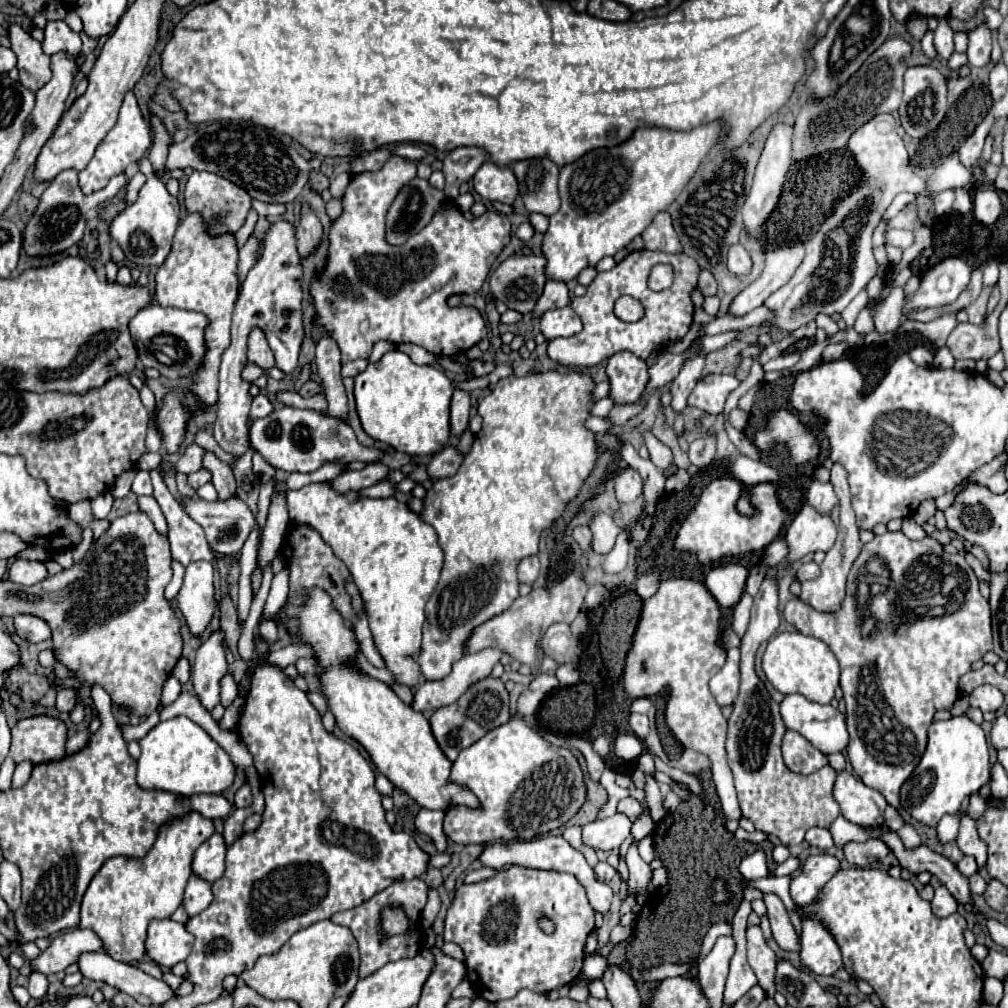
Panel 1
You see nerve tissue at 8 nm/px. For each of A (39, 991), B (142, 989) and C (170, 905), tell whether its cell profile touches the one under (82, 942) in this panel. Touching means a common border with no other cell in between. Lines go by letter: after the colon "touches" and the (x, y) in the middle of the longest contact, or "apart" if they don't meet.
A: touches (40, 973)
B: touches (87, 951)
C: touches (95, 933)

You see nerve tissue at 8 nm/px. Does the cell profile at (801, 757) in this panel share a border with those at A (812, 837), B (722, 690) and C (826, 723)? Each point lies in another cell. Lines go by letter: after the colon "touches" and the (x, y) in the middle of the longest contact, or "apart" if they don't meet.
A: apart
B: apart
C: touches (807, 741)

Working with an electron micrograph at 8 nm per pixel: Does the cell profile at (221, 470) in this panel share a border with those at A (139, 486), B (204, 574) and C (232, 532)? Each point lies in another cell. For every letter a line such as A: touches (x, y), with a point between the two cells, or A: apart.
A: apart
B: apart
C: touches (225, 499)

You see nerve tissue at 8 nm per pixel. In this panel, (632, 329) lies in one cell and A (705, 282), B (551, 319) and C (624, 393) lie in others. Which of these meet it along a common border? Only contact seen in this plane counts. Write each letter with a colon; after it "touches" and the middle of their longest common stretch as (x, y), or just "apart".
A: touches (698, 277)
B: touches (574, 333)
C: touches (627, 351)

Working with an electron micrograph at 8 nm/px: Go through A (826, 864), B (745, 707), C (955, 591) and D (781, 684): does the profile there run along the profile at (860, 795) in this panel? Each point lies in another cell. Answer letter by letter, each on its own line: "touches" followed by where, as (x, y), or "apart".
A: apart
B: touches (833, 796)
C: touches (871, 787)
D: apart

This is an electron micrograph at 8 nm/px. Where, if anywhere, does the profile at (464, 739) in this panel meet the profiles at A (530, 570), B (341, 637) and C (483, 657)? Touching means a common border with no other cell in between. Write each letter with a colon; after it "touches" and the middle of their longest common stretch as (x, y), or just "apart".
A: apart
B: touches (437, 743)
C: touches (462, 693)

